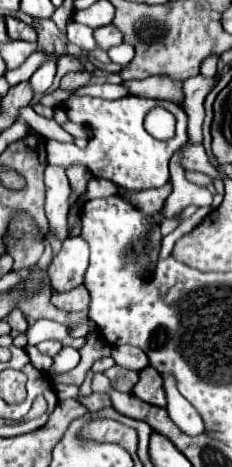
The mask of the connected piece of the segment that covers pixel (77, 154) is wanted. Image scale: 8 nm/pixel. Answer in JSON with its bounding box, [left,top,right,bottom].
[47,96,187,192]

